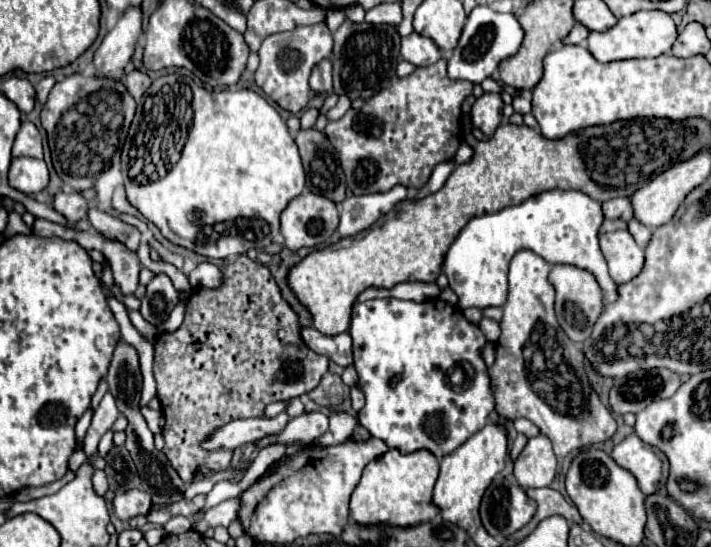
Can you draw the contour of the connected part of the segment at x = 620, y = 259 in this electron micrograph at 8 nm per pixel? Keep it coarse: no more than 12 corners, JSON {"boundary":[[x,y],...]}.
{"boundary":[[626,229],[600,235],[616,285],[640,275],[644,249]]}

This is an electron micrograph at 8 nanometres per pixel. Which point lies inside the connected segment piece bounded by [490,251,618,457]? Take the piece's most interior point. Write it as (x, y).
(539, 373)

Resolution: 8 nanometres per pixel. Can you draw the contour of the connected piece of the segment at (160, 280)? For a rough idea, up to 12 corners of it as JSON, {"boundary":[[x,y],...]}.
{"boundary":[[160,273],[148,283],[140,313],[158,327],[168,319],[178,291]]}

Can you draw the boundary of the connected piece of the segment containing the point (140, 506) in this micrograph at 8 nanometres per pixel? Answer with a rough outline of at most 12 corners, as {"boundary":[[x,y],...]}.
{"boundary":[[132,489],[116,495],[112,507],[118,519],[146,515],[148,493]]}

